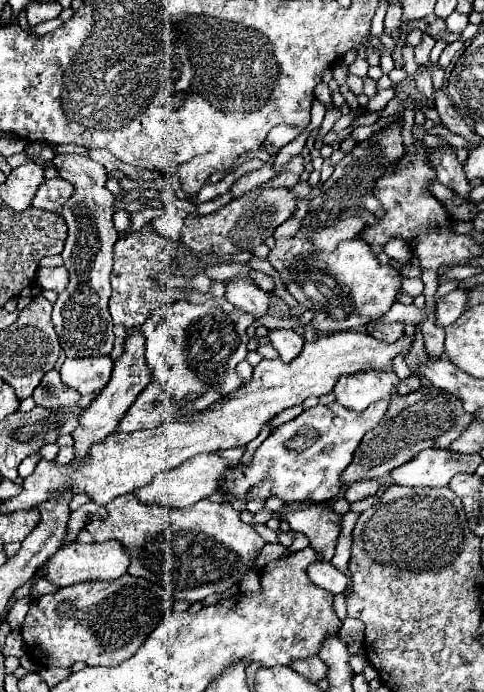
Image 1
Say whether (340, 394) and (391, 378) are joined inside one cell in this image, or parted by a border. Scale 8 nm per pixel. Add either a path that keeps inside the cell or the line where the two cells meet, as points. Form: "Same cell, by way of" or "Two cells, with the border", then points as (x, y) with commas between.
Same cell, by way of (367, 394)

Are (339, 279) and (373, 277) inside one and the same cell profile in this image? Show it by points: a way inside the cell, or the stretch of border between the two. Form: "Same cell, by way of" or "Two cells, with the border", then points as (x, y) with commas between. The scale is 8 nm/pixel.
Same cell, by way of (356, 274)

